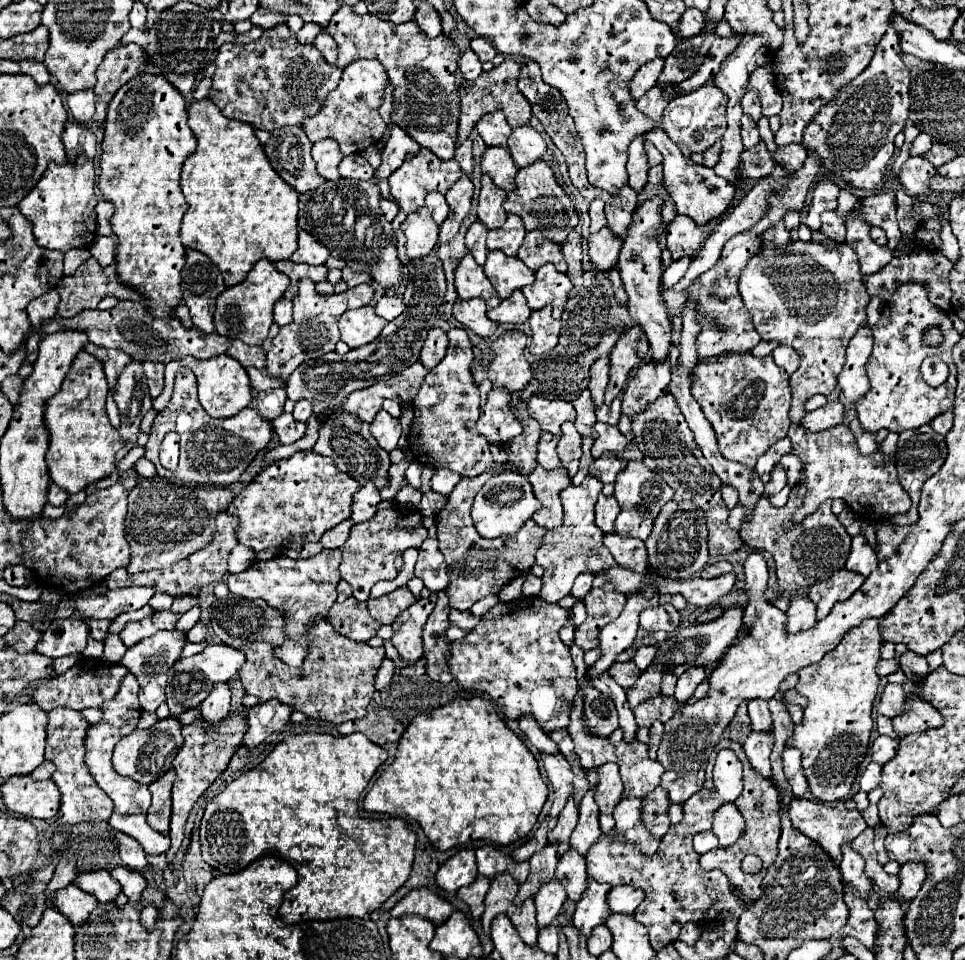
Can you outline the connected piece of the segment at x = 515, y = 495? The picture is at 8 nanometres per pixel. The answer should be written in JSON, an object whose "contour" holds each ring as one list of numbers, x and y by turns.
{"contour":[[504,470,500,476,490,478,476,494,476,500,472,506,472,518,478,532,484,538,496,538,506,534,516,534,524,526,524,522,532,518,536,510,540,510,540,502,534,498,528,478,512,470]]}

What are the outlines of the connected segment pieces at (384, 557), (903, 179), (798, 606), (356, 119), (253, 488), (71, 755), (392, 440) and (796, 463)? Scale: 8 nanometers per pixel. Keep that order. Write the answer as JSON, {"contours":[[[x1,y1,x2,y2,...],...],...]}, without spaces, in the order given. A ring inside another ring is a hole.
{"contours":[[[404,506,378,510,370,520,354,524,348,540,340,548,340,576,352,586,352,596,358,600,368,600,370,588,376,582,394,580,398,574,394,568,394,558,410,546,420,546,424,538,428,538,428,532,422,526,422,514]],[[908,158,900,170,900,184,910,196,926,196,930,192,930,180,936,176,936,168,924,158]],[[806,594,794,596,786,616,788,616,786,630,790,634,796,634,796,632,808,630,808,628,812,628,816,624,816,606,814,606,814,602]],[[356,60,348,64,342,72,340,86,324,100,320,114,308,118,302,124,310,142,318,142,324,138,334,138,340,144,342,154,356,154,372,146,378,138,382,138,386,124,378,114,378,106,382,104,384,86,388,84,388,76,384,66,378,60]],[[300,452,284,462,274,462,262,470,228,506,228,514,238,518,236,538,254,552,288,542,318,542,320,536,350,518,350,500,360,484,340,472,332,458,316,452]],[[54,708,48,712,48,740,46,740,46,758,54,762,56,772,52,774,52,782,58,786,62,798,60,798,60,810,58,810,58,822,60,824,78,824,78,822,100,822,108,820,112,814,112,800,108,794,96,784,92,778,86,762,84,762,84,740,86,732,90,728,90,722,82,716,78,710,70,708]],[[380,410,374,418,374,422,370,424,370,434,378,440,378,444,384,448,384,450,392,450,396,448,396,442,398,438,402,436,402,426,400,426,400,420,390,416,386,410]],[[786,454,786,456,780,458,780,466,788,474,788,486,794,486,798,482,798,476,800,476,800,470,802,470,802,462,794,454]]]}

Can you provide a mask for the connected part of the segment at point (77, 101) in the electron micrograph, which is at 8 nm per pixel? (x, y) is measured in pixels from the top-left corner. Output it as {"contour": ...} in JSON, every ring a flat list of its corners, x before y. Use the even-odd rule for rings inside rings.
{"contour":[[82,90,68,96,68,108,76,122,86,124,94,116,94,94,92,90]]}

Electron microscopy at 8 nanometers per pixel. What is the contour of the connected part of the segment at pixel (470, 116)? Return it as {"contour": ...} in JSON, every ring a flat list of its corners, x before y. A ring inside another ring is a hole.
{"contour":[[504,60,500,66,492,68,490,72,482,72,480,78,476,80,464,80,458,86,458,94,460,94,460,120,458,120,458,138,456,144,464,142,470,132,474,130,474,124,488,112,494,110,502,110,510,122,512,128,524,126,528,124,532,112,530,112,530,104,526,102,524,94,518,90,516,82,518,82,518,74,520,74,520,64,514,60]]}

